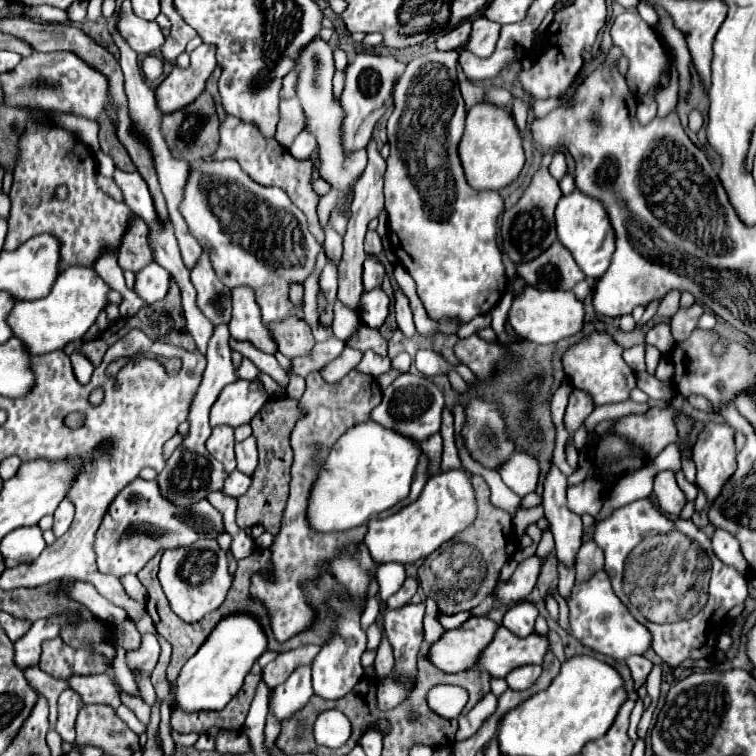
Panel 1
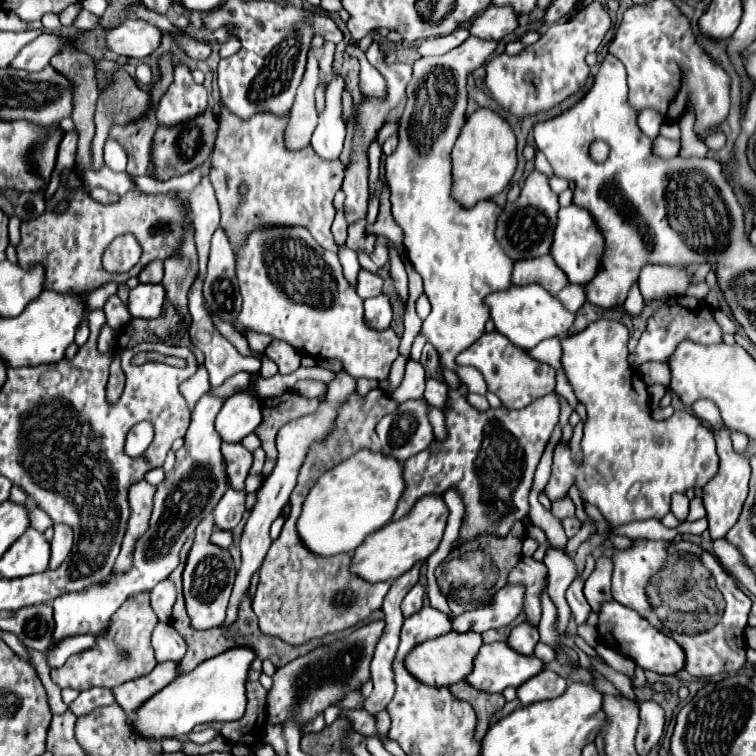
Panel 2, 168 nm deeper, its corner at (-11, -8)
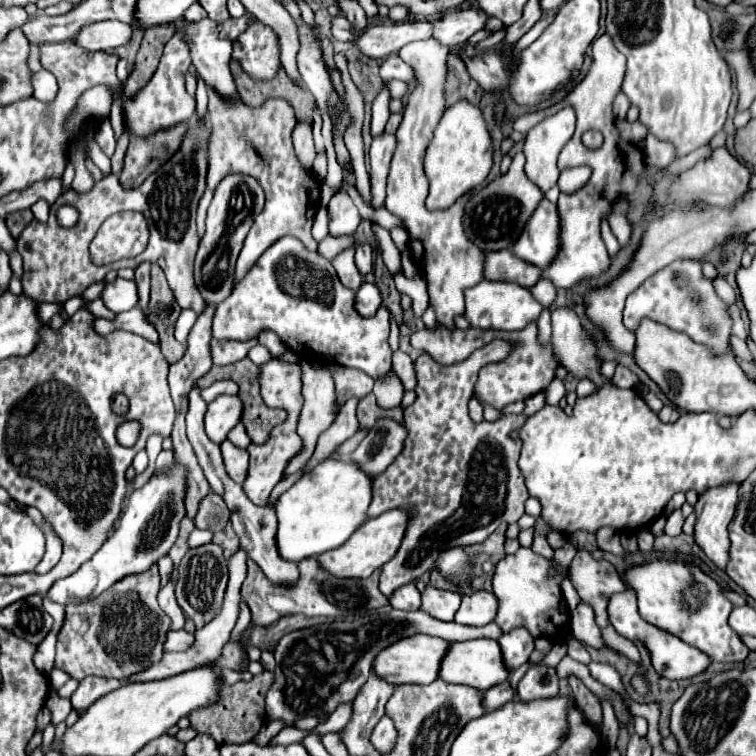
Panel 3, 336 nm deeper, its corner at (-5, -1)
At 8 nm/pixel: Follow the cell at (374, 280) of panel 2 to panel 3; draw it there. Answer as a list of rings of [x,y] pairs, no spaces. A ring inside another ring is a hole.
[[[354,247],[338,253],[338,257],[332,259],[332,265],[334,265],[342,285],[346,285],[348,289],[354,289],[354,291],[362,285],[362,275],[354,265]]]

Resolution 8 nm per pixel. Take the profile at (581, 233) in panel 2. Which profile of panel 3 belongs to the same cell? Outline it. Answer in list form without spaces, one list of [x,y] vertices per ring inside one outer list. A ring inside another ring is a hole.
[[[546,197],[538,203],[534,217],[526,221],[526,229],[522,229],[522,237],[510,245],[510,253],[526,263],[532,263],[544,269],[558,251],[558,211],[556,205]]]

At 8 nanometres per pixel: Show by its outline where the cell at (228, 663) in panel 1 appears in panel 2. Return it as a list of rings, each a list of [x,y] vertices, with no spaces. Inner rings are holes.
[[[250,646],[230,648],[202,664],[192,672],[180,674],[172,684],[154,694],[142,704],[134,718],[134,728],[148,738],[178,738],[184,740],[198,724],[238,720],[246,708],[246,680],[256,652]]]

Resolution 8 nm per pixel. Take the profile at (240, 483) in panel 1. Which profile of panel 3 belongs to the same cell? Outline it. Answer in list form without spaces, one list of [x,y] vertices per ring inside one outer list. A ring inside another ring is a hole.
[[[210,491],[200,501],[198,513],[194,517],[194,525],[196,525],[196,529],[208,529],[208,531],[216,533],[216,531],[222,531],[226,527],[228,519],[230,519],[230,513],[226,509],[226,503]]]

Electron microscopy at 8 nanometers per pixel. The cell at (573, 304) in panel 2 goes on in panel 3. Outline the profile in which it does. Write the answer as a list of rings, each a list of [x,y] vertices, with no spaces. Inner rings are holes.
[[[548,279],[538,281],[538,285],[530,287],[530,291],[534,293],[534,299],[540,301],[544,307],[550,307],[552,301],[554,301],[554,297],[556,297],[556,287],[554,287],[552,281],[548,281]]]

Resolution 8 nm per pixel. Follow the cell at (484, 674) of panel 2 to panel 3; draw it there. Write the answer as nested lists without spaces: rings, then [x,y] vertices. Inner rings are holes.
[[[474,639],[464,643],[452,643],[446,651],[446,657],[442,657],[442,665],[438,671],[438,677],[452,685],[468,685],[478,691],[486,691],[502,681],[508,679],[508,669],[502,663],[502,653],[498,641],[492,639]]]

